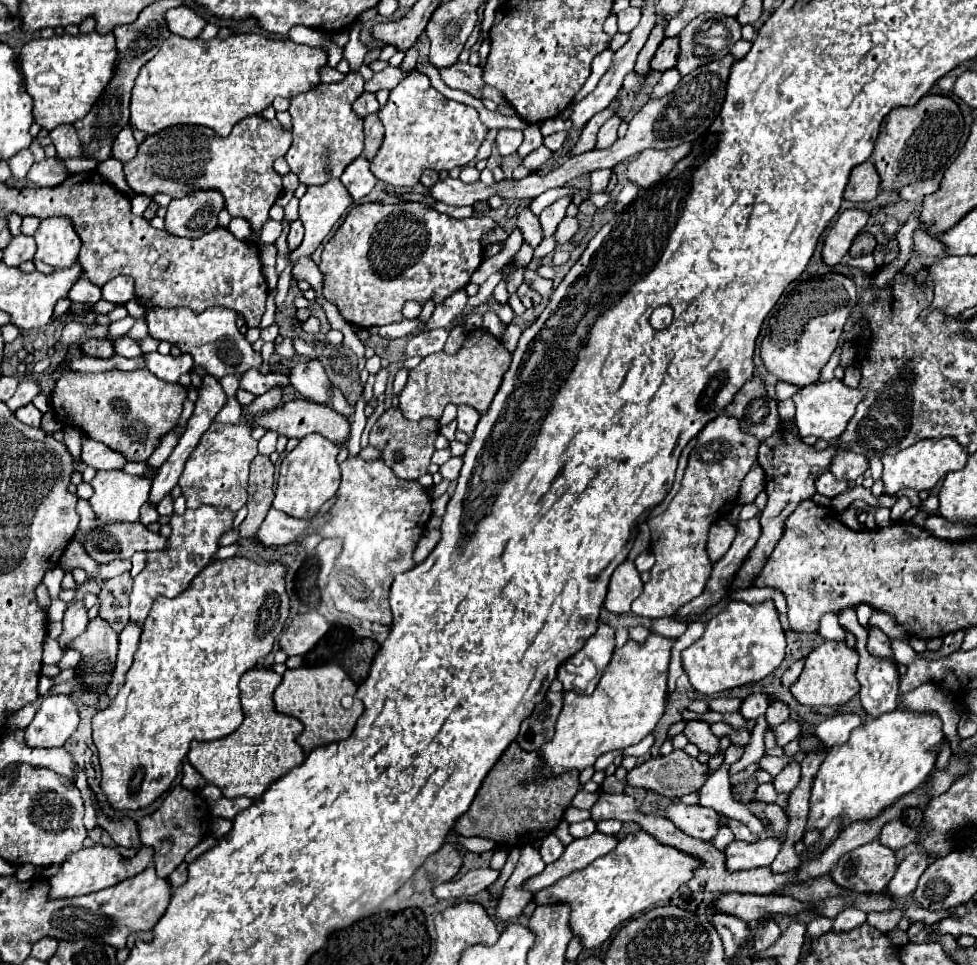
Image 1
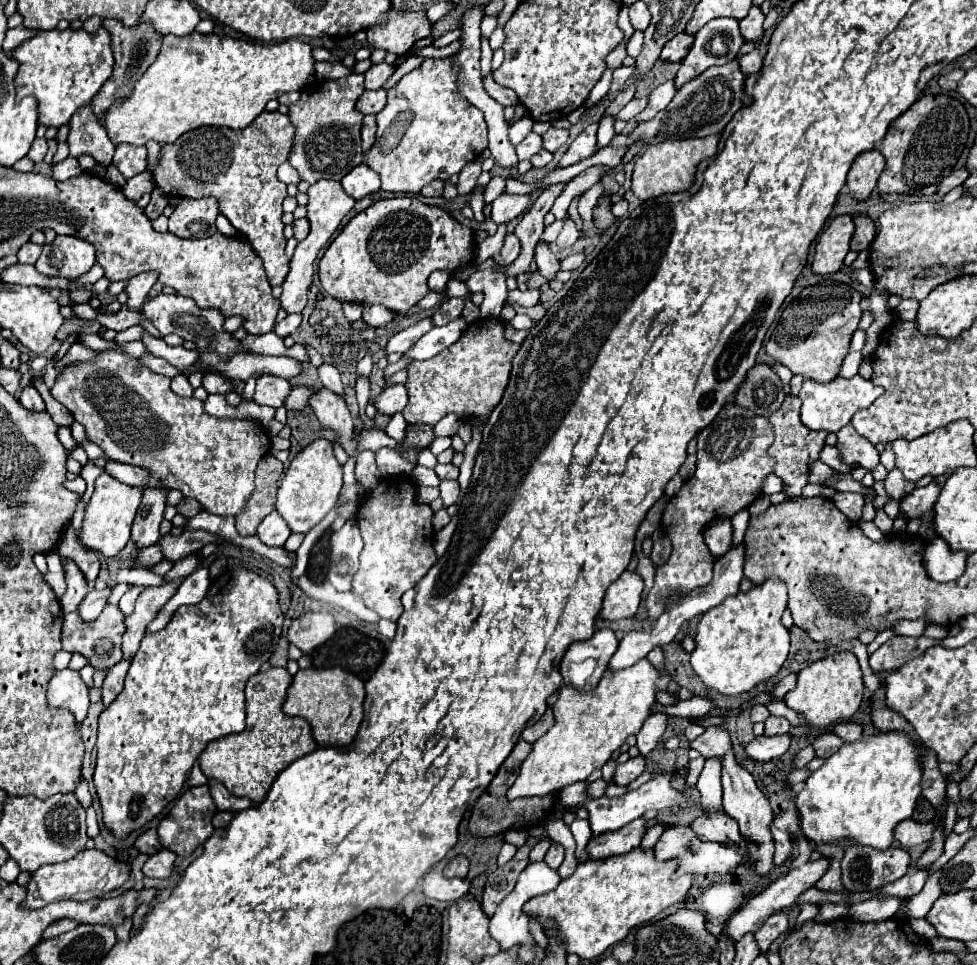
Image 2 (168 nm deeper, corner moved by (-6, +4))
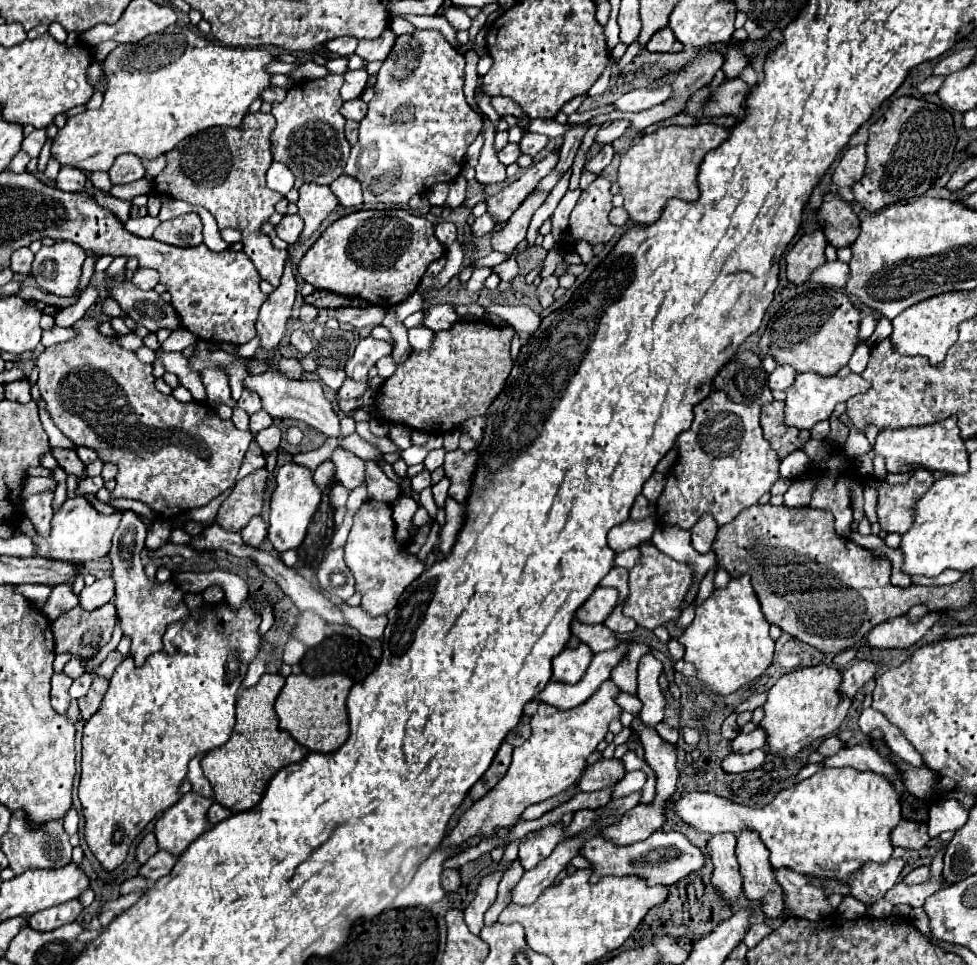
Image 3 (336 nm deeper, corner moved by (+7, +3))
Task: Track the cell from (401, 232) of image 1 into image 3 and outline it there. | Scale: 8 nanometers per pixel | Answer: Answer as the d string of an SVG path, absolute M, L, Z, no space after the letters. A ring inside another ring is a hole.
M403 208L391 210L359 210L333 222L321 238L309 248L297 270L305 282L317 290L329 290L347 298L361 298L369 304L391 308L407 300L419 286L427 266L445 254L445 246L435 236L435 226L425 216L415 216Z

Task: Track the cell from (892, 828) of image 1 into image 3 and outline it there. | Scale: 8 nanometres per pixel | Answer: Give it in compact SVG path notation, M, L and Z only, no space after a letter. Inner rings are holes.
M901 820L891 832L891 842L893 846L901 846L901 848L915 848L915 850L923 848L929 842L927 824L913 822L913 820Z

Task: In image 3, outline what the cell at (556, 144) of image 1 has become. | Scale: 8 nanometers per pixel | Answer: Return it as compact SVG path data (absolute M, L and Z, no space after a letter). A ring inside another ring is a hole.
M525 132L525 136L521 138L519 146L521 146L521 152L523 154L529 154L529 156L535 156L539 154L545 146L547 146L549 138L543 136L543 134L533 134L533 132Z

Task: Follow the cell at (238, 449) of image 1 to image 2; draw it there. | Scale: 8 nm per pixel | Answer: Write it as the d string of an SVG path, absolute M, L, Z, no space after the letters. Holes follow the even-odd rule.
M120 349L100 351L94 361L66 365L52 387L52 397L60 401L78 421L86 437L94 441L102 451L120 463L138 465L148 471L146 487L178 489L184 497L196 499L206 511L214 515L238 515L254 491L254 471L270 449L270 437L256 421L236 417L212 417L204 413L204 403L190 397L180 397L170 389L170 379L150 371L146 365L126 355Z

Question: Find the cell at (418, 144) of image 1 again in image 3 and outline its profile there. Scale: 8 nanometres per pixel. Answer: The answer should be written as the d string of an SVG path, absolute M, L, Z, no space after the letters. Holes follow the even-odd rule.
M415 30L415 34L401 34L395 40L389 58L377 72L375 98L369 102L369 112L361 120L359 142L351 148L345 166L345 174L361 182L367 204L407 204L413 194L421 194L437 182L451 182L461 172L465 152L483 128L481 116L473 112L463 96L463 68L465 58L457 54L439 30Z

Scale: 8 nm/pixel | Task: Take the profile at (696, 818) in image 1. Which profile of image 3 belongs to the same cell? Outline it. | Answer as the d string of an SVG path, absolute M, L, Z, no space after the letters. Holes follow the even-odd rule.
M719 832L707 842L707 852L713 862L711 884L721 892L727 904L733 904L741 892L741 872L735 858L737 838L731 832Z

